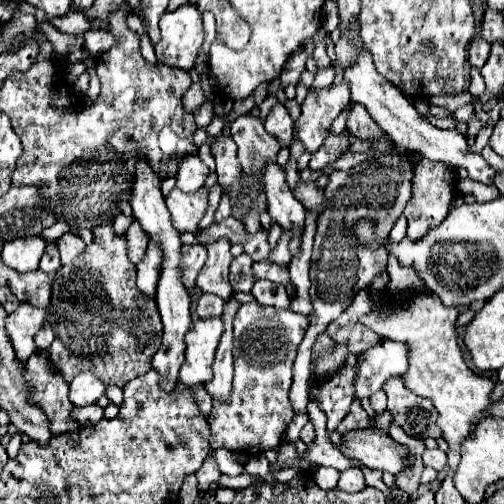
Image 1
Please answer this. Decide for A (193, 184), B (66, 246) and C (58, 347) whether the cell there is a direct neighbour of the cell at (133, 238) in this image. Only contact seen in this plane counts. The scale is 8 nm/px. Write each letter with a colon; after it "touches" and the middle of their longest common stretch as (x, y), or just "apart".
A: apart
B: apart
C: touches (126, 252)

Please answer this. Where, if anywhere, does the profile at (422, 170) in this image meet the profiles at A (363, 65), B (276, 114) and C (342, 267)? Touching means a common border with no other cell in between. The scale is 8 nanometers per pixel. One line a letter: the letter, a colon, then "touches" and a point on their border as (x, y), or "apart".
A: touches (432, 160)
B: apart
C: touches (410, 183)

